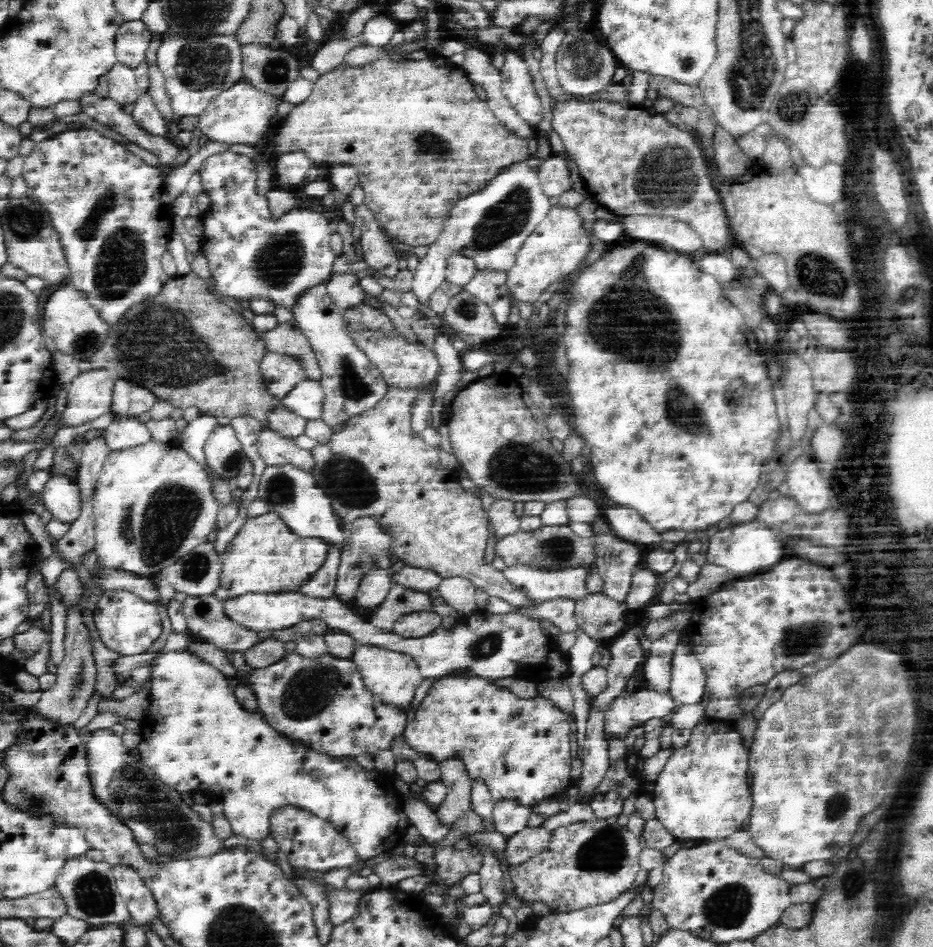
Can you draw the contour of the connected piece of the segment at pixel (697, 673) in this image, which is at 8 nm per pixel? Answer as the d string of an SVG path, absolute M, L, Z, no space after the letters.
M677 646L672 658L670 696L674 701L680 702L681 707L686 707L689 704L702 703L705 689L706 675L704 674L702 665L699 663L698 658L689 654L687 650L683 650L681 646Z

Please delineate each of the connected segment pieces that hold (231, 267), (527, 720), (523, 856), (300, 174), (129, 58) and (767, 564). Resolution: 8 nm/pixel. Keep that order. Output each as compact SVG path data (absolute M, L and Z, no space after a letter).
M226 149L225 151L218 152L218 154L213 154L212 156L205 158L201 163L199 172L201 174L202 192L207 192L210 197L209 208L203 212L200 218L202 218L202 224L204 225L204 234L202 234L201 239L201 251L206 259L208 259L208 264L210 266L212 284L209 286L209 291L212 294L215 294L215 296L219 298L222 296L232 297L232 299L235 299L236 301L241 300L246 302L248 302L250 298L257 299L258 296L261 298L266 298L266 296L268 296L276 306L282 304L291 311L294 300L298 298L298 294L300 294L302 290L308 290L308 288L314 288L314 286L321 286L330 280L330 276L333 274L333 264L337 257L332 249L330 249L329 240L332 232L329 229L330 220L324 217L324 213L320 213L318 210L312 210L312 208L301 209L295 206L288 214L286 214L286 216L282 216L282 218L278 218L278 220L270 218L267 207L267 197L258 196L255 191L257 175L261 173L261 171L258 163L251 156L236 154L235 152Z
M452 675L440 678L430 686L411 715L403 734L406 744L413 751L437 765L455 759L462 762L470 783L482 781L491 792L494 804L512 800L531 809L548 801L548 798L557 798L571 784L570 732L567 713L545 697L519 698L492 680L479 676Z
M542 826L526 827L517 832L512 838L507 839L504 854L509 865L519 865L529 858L544 852L550 844L552 831Z
M303 152L280 155L272 160L272 184L275 188L296 192L304 185L304 176L308 174L312 162Z
M141 20L124 21L116 32L117 62L135 72L146 60L146 50L151 38Z
M756 518L753 521L738 526L729 526L719 530L709 538L707 562L728 567L733 578L746 578L769 570L778 560L785 558L782 546L776 540L776 534L770 528L766 528Z

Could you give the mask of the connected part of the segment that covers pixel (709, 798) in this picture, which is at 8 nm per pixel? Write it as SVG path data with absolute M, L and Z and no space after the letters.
M704 718L691 730L691 734L686 746L679 749L673 747L672 756L655 781L651 797L656 808L656 819L677 839L721 841L737 830L742 830L742 824L752 810L747 784L749 750L744 747L734 723Z

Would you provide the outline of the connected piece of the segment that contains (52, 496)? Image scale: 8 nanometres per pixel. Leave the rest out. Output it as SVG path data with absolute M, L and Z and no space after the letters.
M50 478L44 484L41 501L52 519L66 524L74 524L81 514L80 491L70 478Z

